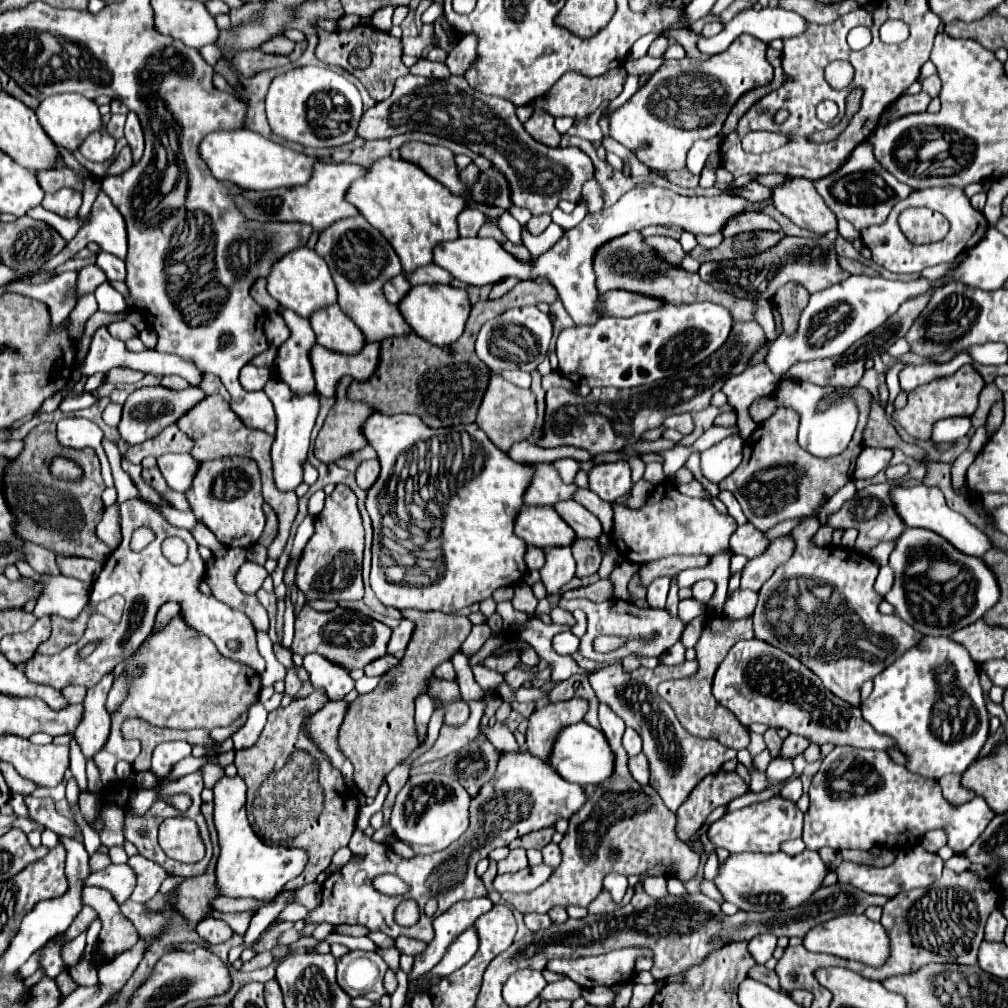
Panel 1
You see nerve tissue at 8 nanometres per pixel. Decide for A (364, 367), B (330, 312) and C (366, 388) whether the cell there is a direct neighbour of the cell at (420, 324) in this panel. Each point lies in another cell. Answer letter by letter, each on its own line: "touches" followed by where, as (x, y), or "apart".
A: apart
B: apart
C: touches (446, 344)

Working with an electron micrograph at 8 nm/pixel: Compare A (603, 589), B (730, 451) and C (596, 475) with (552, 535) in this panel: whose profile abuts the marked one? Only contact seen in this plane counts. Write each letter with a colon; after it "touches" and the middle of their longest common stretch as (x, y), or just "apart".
A: apart
B: apart
C: apart

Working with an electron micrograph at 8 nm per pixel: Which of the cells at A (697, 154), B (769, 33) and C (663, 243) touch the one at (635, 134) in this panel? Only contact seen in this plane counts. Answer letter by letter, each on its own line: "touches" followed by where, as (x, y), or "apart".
A: touches (693, 143)
B: touches (734, 40)
C: apart

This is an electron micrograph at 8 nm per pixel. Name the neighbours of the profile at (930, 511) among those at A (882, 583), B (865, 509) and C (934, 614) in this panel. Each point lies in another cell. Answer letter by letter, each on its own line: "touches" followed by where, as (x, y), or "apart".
A: apart
B: touches (895, 509)
C: touches (947, 541)

